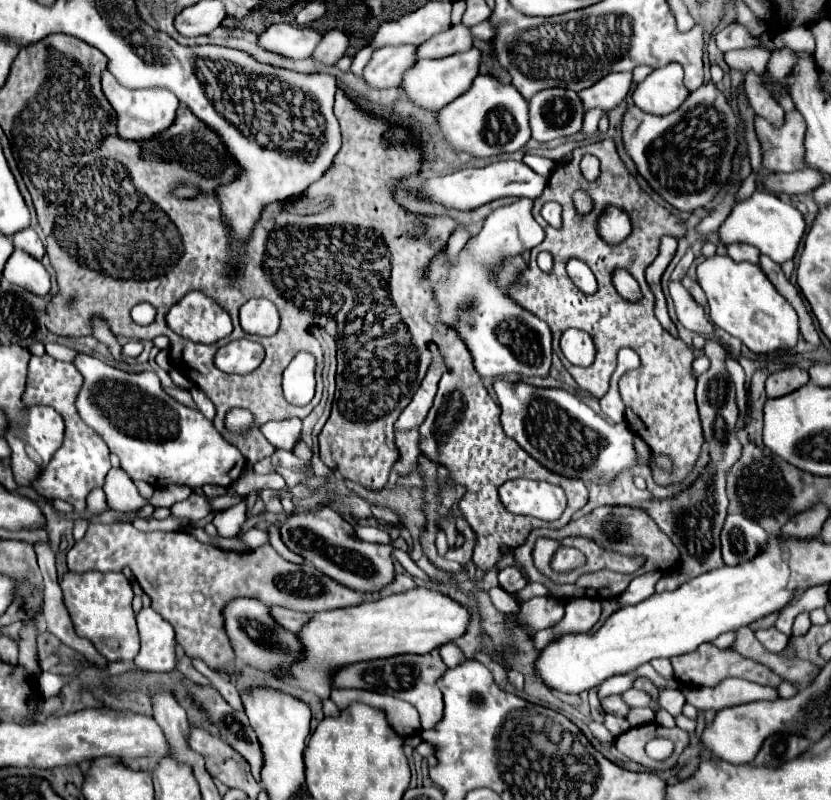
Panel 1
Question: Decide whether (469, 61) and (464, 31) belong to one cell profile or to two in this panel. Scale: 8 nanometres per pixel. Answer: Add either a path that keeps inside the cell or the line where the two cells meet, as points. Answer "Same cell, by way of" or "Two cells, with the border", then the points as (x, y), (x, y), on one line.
Two cells, with the border (417, 59), (445, 58), (446, 56), (451, 56), (452, 54), (467, 52), (473, 45)

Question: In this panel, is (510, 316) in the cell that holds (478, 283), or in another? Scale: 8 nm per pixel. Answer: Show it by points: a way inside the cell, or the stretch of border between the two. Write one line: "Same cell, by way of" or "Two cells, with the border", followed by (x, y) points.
Same cell, by way of (494, 300)

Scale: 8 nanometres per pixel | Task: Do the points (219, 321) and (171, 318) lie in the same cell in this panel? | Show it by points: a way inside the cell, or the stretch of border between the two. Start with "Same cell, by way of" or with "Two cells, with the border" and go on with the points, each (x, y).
Same cell, by way of (220, 327), (200, 332), (195, 317)

